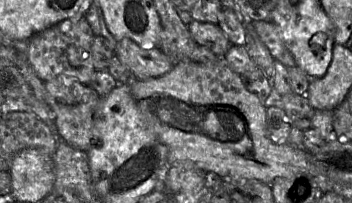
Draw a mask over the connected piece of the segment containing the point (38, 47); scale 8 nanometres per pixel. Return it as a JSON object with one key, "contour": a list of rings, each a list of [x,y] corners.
{"contour":[[[84,16],[67,18],[31,37],[27,41],[25,59],[44,82],[64,76],[90,85],[95,71],[91,49],[93,37],[92,29]]]}

